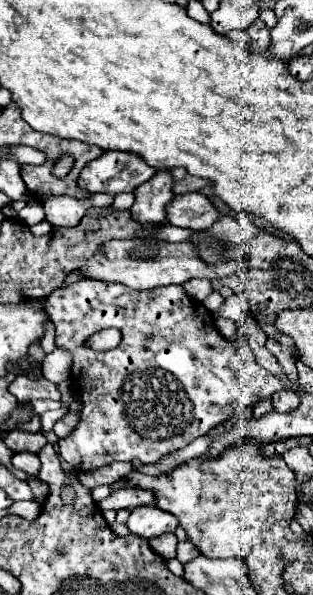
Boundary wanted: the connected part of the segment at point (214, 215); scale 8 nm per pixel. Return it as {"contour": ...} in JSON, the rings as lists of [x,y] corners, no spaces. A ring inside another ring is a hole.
{"contour":[[[186,193],[176,195],[168,205],[166,221],[176,227],[188,229],[208,229],[220,219],[220,211],[214,203],[202,193]]]}

